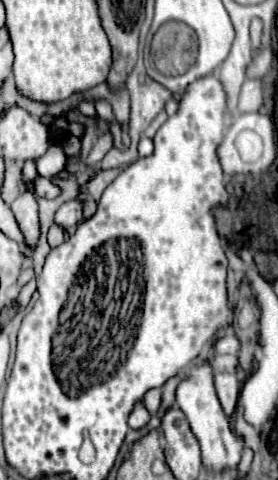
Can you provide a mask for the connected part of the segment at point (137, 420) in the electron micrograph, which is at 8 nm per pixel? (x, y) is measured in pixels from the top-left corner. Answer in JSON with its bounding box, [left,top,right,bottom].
[128,404,150,430]

